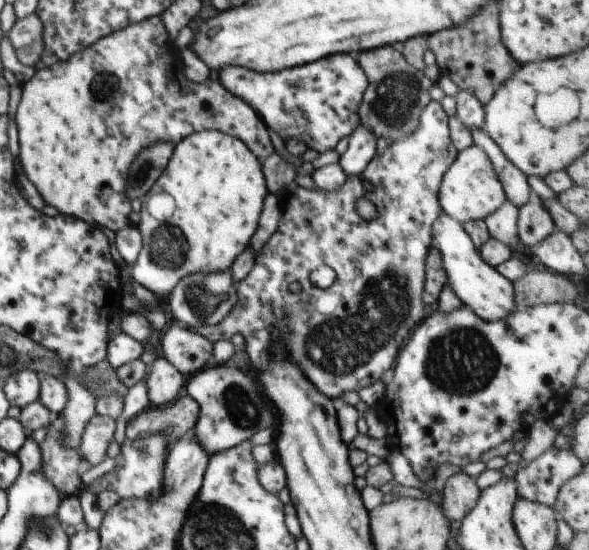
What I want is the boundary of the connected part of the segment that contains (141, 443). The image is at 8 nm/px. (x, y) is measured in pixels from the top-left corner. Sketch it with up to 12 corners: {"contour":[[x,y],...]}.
{"contour":[[164,433],[126,439],[117,466],[89,490],[157,499],[169,446]]}

